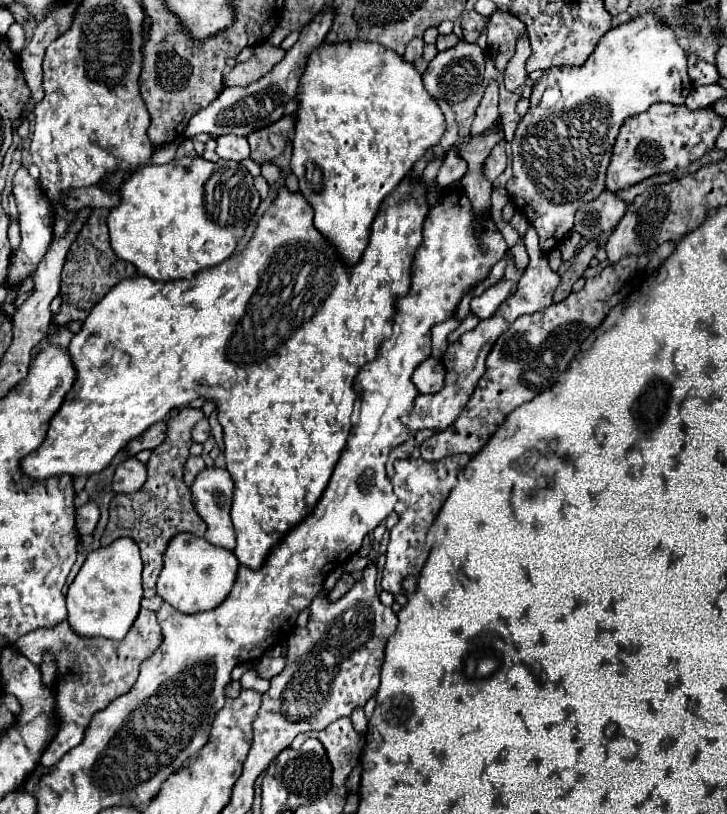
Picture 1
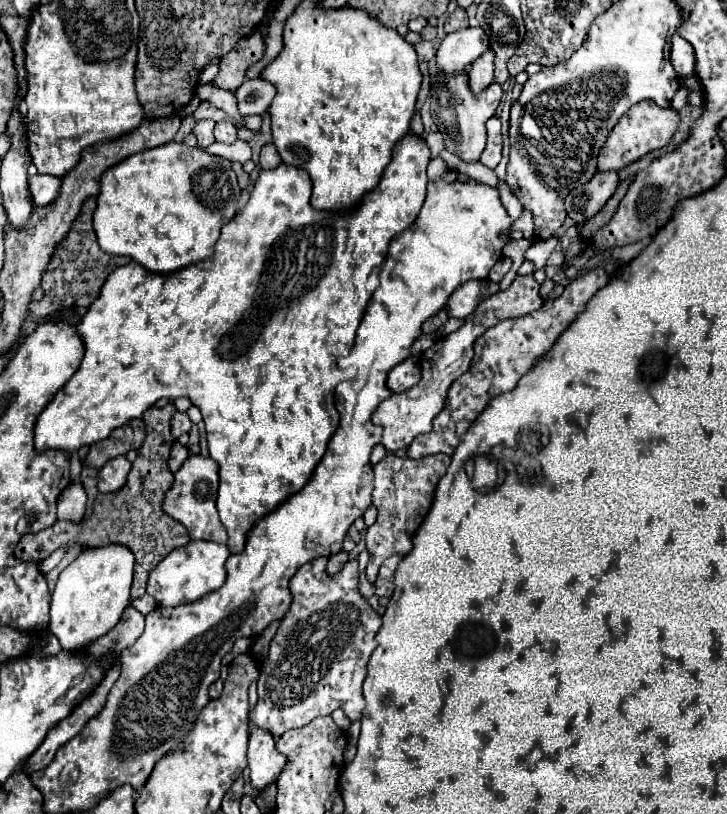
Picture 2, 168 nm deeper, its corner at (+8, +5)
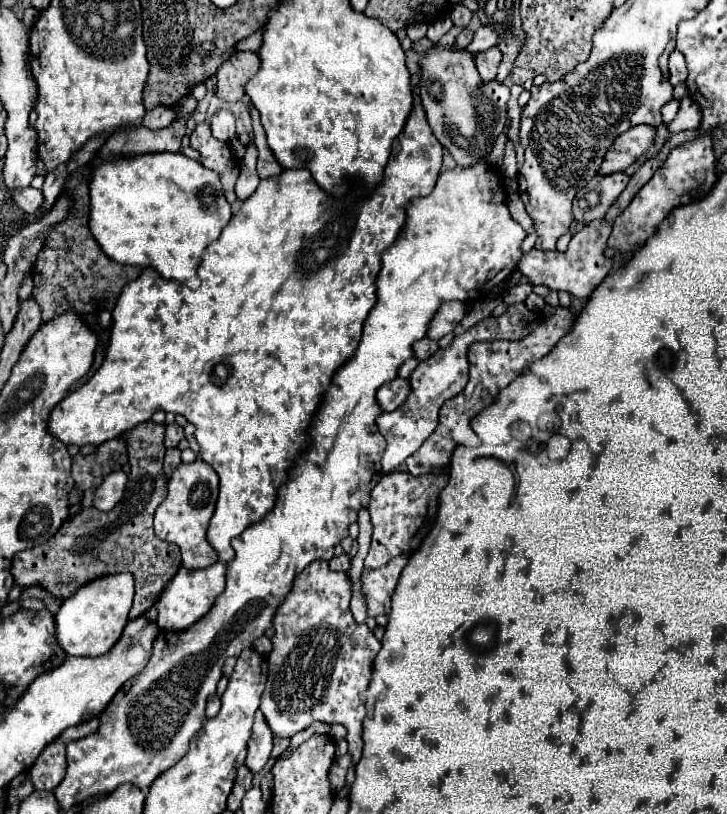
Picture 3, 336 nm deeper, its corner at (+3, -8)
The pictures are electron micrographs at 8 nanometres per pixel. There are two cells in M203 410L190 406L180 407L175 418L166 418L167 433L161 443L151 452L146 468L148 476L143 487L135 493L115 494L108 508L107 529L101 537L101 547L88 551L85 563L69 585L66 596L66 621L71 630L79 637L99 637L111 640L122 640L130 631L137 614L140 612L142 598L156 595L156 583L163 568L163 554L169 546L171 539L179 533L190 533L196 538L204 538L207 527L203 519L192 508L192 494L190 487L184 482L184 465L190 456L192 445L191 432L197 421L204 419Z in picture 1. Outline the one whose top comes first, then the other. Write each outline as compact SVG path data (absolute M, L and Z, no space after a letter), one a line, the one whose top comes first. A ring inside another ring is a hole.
M190 406L180 407L175 418L166 418L167 433L161 443L151 452L146 468L148 476L143 487L135 493L115 494L108 508L107 529L101 537L102 547L126 537L139 546L142 560L142 590L144 598L156 595L156 583L163 568L163 554L171 539L179 533L190 533L196 538L204 538L207 527L203 519L192 508L190 487L184 482L184 465L190 456L191 432L197 421L204 419L203 410Z
M126 537L107 547L88 551L85 563L69 585L66 596L66 621L79 637L122 640L130 631L142 601L142 560L139 546Z

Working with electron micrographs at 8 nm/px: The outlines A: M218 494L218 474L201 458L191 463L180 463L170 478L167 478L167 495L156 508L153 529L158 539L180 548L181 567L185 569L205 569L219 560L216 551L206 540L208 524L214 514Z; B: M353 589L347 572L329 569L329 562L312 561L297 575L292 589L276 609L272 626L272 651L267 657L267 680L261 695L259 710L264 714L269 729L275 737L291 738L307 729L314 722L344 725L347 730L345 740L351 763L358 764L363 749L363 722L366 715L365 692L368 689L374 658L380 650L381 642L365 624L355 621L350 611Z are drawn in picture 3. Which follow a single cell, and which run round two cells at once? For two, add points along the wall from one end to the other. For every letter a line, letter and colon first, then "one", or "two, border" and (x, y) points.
A: one
B: one

